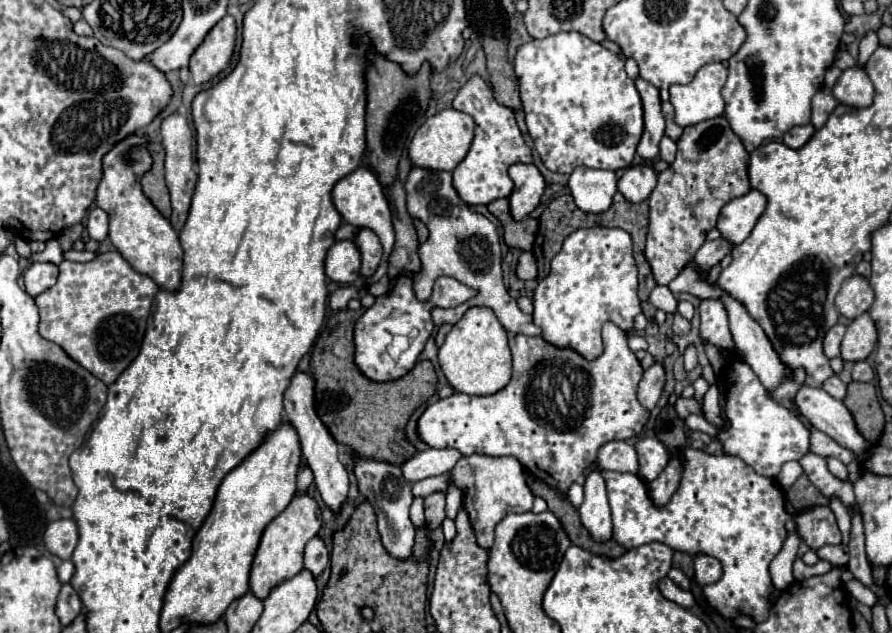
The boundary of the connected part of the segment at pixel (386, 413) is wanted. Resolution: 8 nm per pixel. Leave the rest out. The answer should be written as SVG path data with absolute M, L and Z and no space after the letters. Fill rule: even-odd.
M342 309L334 313L324 325L324 331L314 345L312 359L310 359L310 375L316 383L314 407L322 423L332 433L332 437L338 443L350 447L358 457L400 465L414 453L414 447L408 441L404 441L406 421L420 403L432 397L436 379L432 369L428 379L426 365L420 365L420 369L416 365L416 369L412 369L404 377L388 383L376 383L364 377L354 365L354 343L352 343L354 321L362 315L362 311L364 309L358 309L358 311ZM402 381L408 381L408 383L402 383ZM334 419L340 419L340 423L336 425Z

